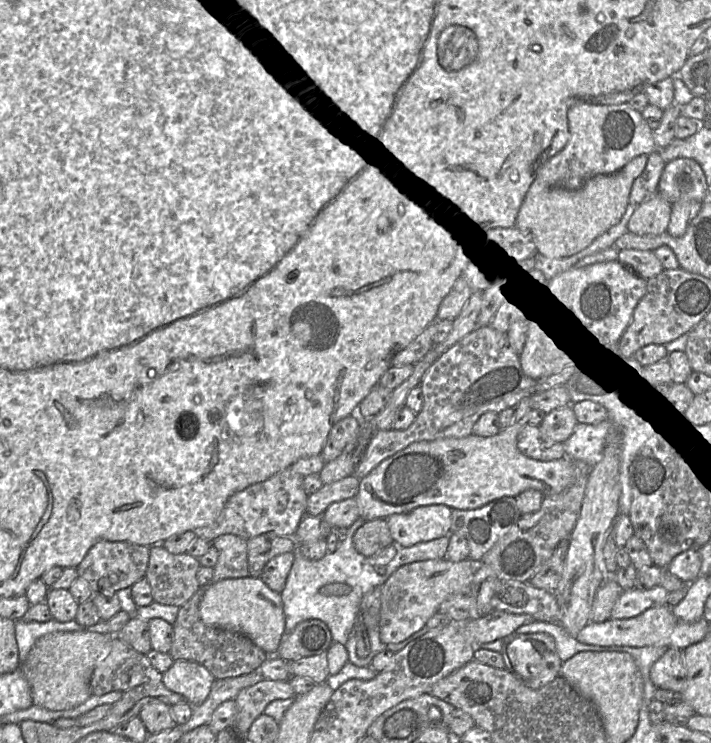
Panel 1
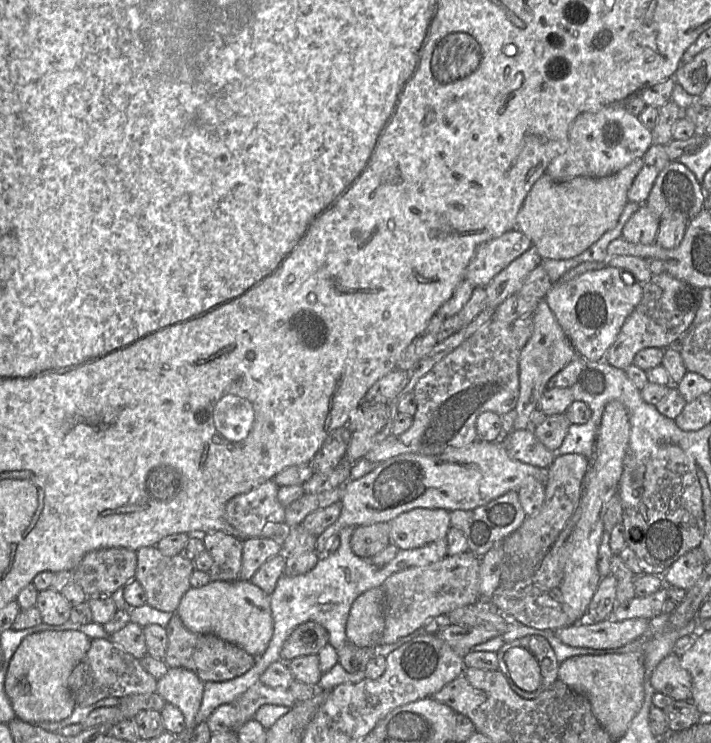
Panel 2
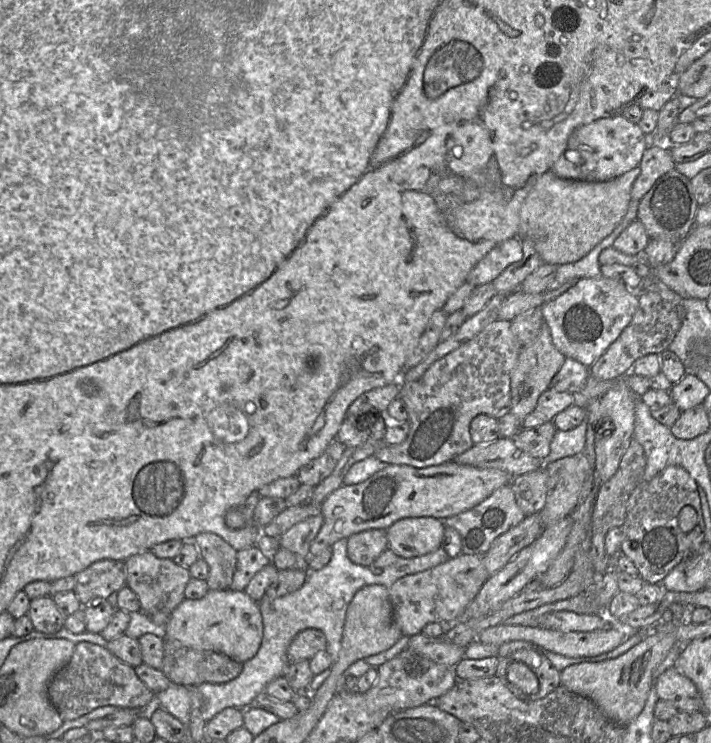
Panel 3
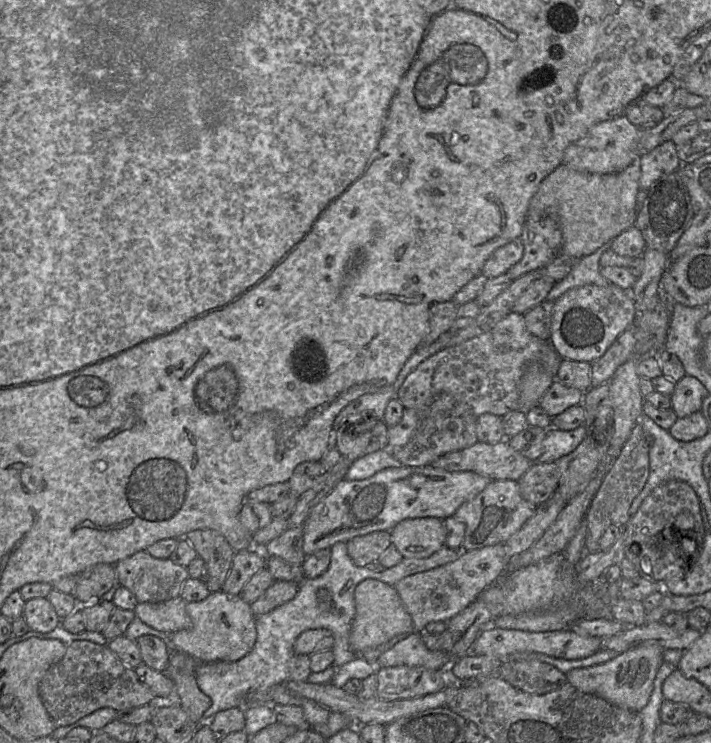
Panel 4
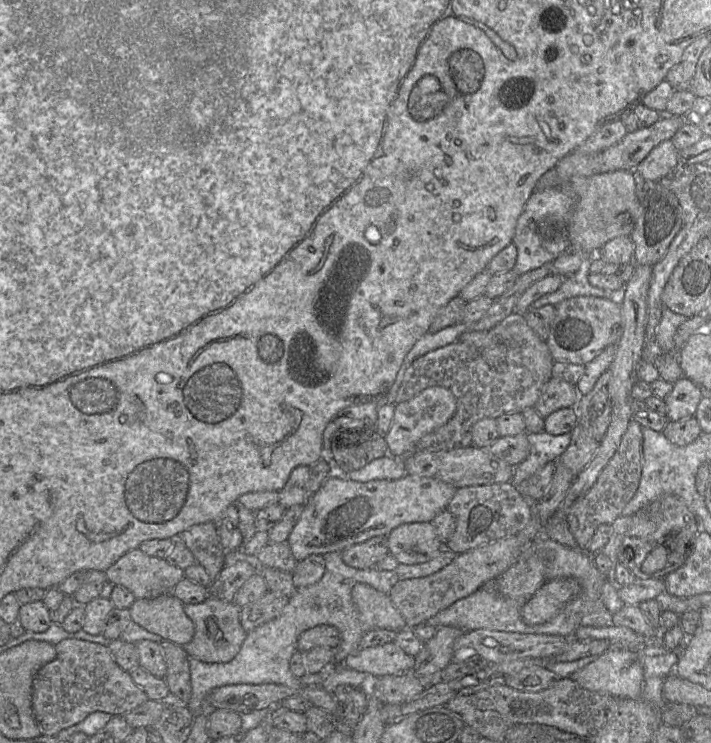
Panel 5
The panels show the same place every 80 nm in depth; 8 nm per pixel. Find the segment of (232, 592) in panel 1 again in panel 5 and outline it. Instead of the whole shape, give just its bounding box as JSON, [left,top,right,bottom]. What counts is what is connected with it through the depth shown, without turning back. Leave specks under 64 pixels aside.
[182,597,248,663]

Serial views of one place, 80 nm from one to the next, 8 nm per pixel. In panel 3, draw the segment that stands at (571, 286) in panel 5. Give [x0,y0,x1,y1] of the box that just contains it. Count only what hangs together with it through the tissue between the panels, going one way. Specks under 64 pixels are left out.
[549,199,639,290]

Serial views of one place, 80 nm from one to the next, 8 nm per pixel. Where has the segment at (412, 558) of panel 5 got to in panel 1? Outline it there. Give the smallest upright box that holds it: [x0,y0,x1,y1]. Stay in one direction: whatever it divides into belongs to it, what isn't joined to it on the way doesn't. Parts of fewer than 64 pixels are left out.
[386,504,452,547]

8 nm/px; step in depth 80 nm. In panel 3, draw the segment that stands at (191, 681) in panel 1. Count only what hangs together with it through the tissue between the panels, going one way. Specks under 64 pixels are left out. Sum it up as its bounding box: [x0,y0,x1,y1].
[153,684,191,727]

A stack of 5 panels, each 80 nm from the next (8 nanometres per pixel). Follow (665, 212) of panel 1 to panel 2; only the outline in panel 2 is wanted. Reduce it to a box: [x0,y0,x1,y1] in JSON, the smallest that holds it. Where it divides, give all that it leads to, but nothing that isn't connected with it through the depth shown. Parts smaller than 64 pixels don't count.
[621,204,660,245]

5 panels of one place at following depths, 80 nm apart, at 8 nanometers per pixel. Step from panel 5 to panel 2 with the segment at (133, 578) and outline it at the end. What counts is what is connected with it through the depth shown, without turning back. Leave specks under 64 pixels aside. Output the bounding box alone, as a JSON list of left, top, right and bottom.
[134,546,195,613]

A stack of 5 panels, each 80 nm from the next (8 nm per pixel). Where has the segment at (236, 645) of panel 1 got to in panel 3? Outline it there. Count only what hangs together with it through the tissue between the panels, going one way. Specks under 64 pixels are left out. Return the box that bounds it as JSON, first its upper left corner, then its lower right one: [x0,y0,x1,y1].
[162,640,243,687]

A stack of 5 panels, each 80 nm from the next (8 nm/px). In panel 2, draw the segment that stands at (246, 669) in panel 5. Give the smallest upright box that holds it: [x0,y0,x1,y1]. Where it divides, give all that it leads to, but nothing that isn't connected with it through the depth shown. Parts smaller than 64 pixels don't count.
[195,526,447,725]

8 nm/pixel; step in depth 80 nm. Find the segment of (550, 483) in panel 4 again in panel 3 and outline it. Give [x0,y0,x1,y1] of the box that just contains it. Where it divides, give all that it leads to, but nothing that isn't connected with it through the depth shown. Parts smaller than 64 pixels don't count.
[510,467,547,516]

